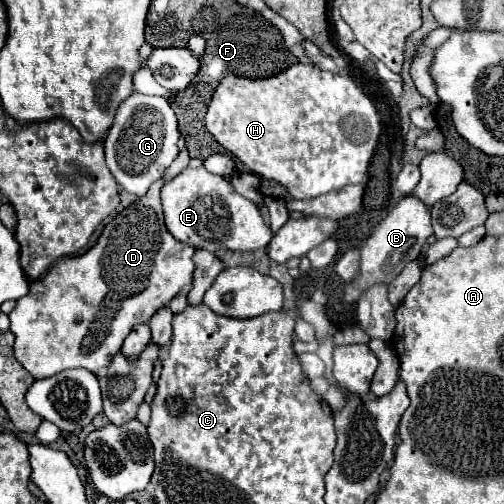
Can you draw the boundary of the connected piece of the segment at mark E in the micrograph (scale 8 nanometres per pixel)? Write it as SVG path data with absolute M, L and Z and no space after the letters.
M185 168L161 188L161 202L165 226L173 238L209 252L219 250L259 250L267 248L273 238L271 226L265 224L257 204L235 192L231 182L223 176L211 174L205 168Z

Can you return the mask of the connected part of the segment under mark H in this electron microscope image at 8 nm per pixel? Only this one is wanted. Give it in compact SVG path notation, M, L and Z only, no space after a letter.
M301 62L291 64L273 78L225 76L209 102L205 126L251 172L283 184L295 200L317 198L345 186L363 186L364 194L369 162L381 134L381 120L373 101L351 76L323 72L313 64Z

